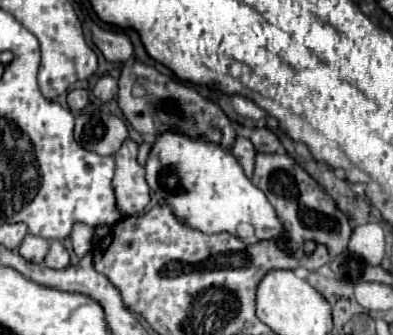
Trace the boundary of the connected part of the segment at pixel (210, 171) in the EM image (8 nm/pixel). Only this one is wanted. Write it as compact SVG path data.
M165 132L155 138L145 172L153 196L163 198L179 222L185 222L203 234L229 232L247 244L279 240L283 236L283 224L273 206L243 174L231 150L225 150L223 146L201 142L201 138L185 138L185 134L177 132Z

